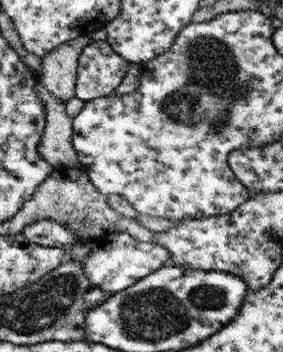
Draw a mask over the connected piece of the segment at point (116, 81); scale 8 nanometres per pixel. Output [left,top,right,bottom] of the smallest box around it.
[74,40,129,102]

